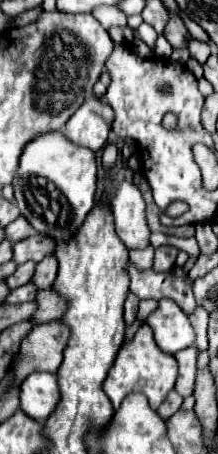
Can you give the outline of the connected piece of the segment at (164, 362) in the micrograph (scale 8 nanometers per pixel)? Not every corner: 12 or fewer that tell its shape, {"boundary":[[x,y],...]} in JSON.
{"boundary":[[147,323],[115,355],[105,393],[119,409],[145,393],[157,409],[177,379]]}

